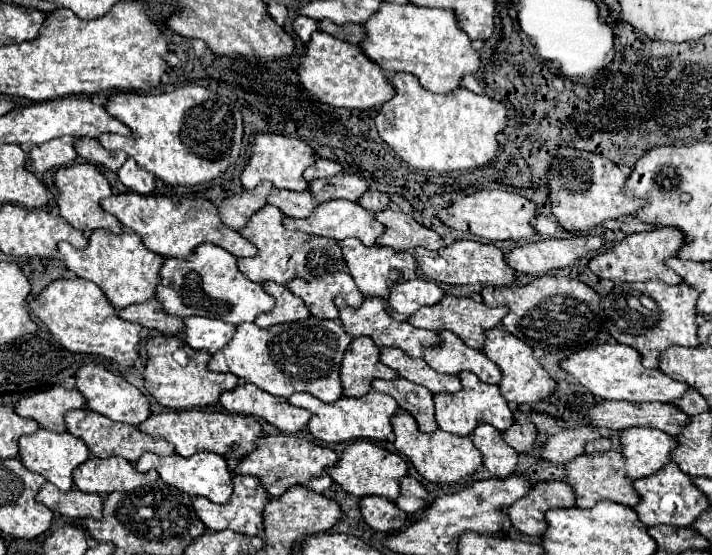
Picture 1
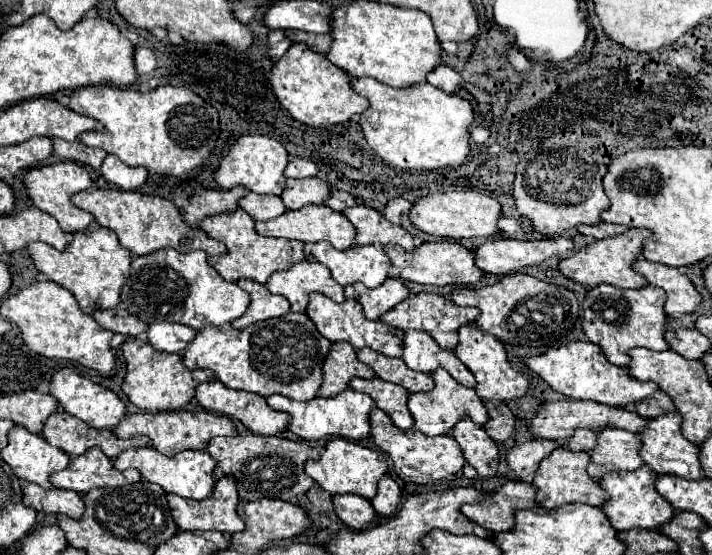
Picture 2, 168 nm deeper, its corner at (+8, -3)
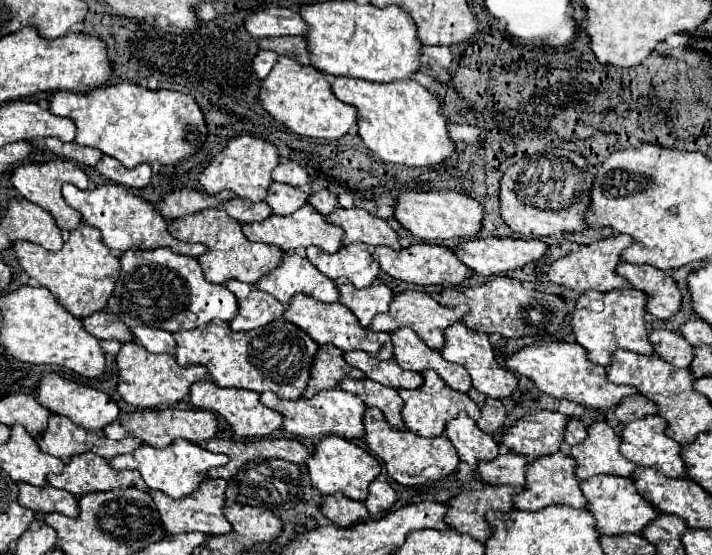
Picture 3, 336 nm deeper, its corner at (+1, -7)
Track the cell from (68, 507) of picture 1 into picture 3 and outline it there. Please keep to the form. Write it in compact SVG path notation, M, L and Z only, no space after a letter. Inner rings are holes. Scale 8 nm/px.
M18 483L18 503L34 513L52 513L58 511L68 517L78 517L78 501L72 493L56 487L34 487L28 483Z

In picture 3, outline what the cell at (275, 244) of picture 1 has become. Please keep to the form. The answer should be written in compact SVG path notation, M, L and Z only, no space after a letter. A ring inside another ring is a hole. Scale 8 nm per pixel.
M202 209L192 213L190 217L178 217L178 221L170 221L168 229L172 237L186 241L186 243L202 243L208 251L202 257L196 257L202 265L204 279L210 283L226 283L230 279L238 279L244 283L256 283L268 271L278 267L282 259L282 251L274 245L266 243L252 243L244 237L242 225L228 217L222 209Z

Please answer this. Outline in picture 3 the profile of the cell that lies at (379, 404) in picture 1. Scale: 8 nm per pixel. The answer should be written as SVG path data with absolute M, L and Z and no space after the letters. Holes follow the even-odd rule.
M330 389L330 391L322 391L316 393L314 397L306 399L300 397L298 401L286 401L280 399L274 393L260 393L260 403L278 411L284 417L284 425L282 429L286 433L292 435L300 435L300 437L314 437L314 439L322 439L326 435L338 435L344 439L358 439L364 435L364 425L362 425L362 413L366 409L364 401L356 395L350 395L342 389Z

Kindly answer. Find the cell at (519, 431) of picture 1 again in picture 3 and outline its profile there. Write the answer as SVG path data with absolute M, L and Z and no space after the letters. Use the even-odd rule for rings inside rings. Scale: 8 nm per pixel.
M474 387L468 391L468 397L472 401L476 401L476 405L482 411L476 425L488 435L498 433L504 427L504 421L506 421L506 407L498 399L492 399L492 397L486 397L486 395L478 393Z

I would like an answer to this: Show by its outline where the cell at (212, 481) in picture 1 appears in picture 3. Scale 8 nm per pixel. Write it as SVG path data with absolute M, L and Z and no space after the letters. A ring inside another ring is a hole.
M178 439L178 441L174 441L174 443L170 443L168 447L162 447L162 449L144 443L134 453L118 455L118 457L110 459L108 463L116 471L122 471L122 469L136 469L136 471L140 471L144 483L150 489L158 489L158 491L174 497L174 499L180 499L180 497L188 497L200 485L200 481L206 477L208 469L226 465L228 457L210 453L204 447L200 447L196 443L190 443L186 439Z

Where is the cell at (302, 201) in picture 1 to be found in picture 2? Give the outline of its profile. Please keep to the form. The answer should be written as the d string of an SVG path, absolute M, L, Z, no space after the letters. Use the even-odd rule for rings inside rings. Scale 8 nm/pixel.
M247 193L239 201L239 207L257 221L269 221L269 219L275 219L275 217L287 213L287 207L283 205L283 201L277 195L267 197L267 195L259 195L259 193Z

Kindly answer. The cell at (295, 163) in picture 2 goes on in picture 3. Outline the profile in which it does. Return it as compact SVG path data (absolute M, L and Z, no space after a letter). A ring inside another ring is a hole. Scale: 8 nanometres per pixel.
M292 161L278 163L278 167L274 167L272 175L274 175L276 183L284 183L290 187L304 187L310 183L306 169L302 169L298 163L292 163Z

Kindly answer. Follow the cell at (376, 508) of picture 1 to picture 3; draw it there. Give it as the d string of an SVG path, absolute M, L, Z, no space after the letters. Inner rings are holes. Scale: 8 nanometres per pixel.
M342 493L322 497L320 511L322 511L324 517L328 517L338 527L350 527L350 525L354 525L358 521L364 521L368 517L364 501L348 499Z

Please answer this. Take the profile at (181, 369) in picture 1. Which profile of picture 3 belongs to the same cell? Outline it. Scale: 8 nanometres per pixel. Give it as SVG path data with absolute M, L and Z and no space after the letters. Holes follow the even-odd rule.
M122 343L116 355L116 365L118 365L116 391L128 405L134 405L138 409L158 409L182 401L182 397L188 395L190 385L194 381L204 379L204 375L208 373L204 365L180 367L172 355L152 355L136 343Z

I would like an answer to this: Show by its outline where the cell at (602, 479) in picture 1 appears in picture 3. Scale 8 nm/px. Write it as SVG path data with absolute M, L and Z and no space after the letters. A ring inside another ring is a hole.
M554 453L546 457L536 457L528 467L526 467L526 485L524 491L514 497L514 507L516 509L526 509L526 511L538 511L548 505L570 505L570 507L586 507L586 497L580 491L580 481L574 475L576 461L570 455L564 453Z

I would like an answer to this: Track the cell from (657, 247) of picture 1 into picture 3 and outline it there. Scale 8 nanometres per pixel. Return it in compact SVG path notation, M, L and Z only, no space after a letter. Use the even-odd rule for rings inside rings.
M612 235L612 237L606 237L606 239L600 239L598 243L584 245L578 251L570 251L568 255L552 261L552 265L546 269L546 275L548 275L550 283L562 285L562 287L572 289L576 293L586 293L590 289L596 289L596 291L602 291L602 293L622 289L628 283L620 275L616 275L616 265L620 261L620 253L628 245L632 245L630 235Z

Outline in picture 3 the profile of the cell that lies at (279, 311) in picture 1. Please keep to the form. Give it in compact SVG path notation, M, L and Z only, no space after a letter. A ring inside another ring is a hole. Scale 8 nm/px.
M232 279L226 283L226 289L238 297L238 317L228 323L234 331L258 329L280 319L284 313L284 305L272 295L256 289L256 285Z

